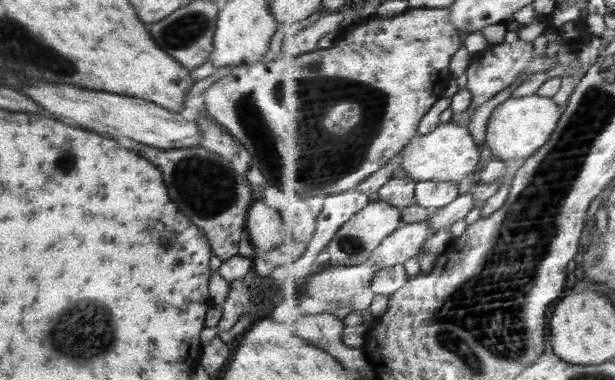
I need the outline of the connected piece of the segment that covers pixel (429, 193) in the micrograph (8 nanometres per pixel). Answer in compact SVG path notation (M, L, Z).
M419 181L416 203L432 210L445 208L461 196L459 184L455 181Z

